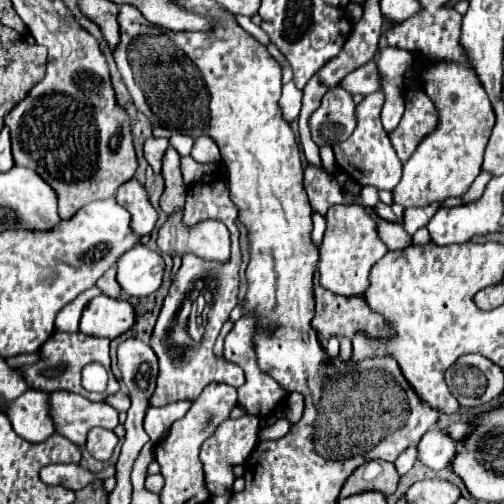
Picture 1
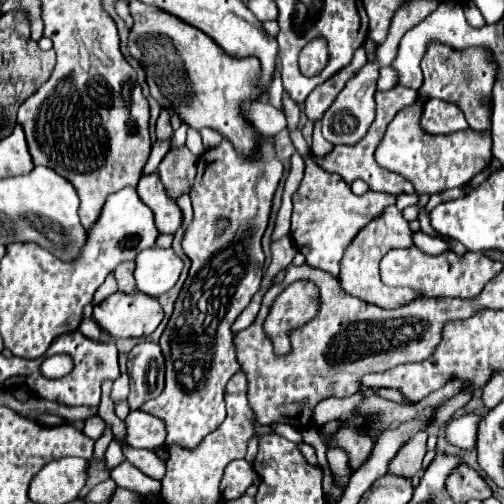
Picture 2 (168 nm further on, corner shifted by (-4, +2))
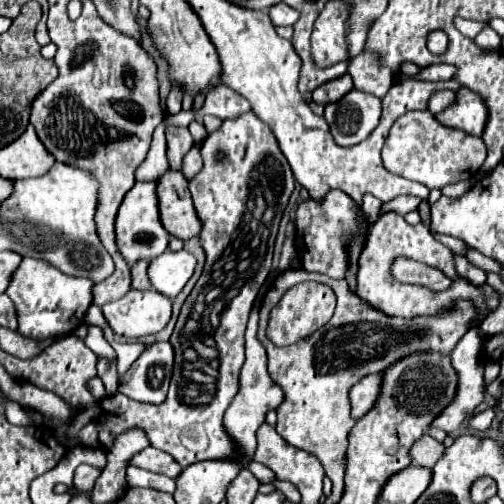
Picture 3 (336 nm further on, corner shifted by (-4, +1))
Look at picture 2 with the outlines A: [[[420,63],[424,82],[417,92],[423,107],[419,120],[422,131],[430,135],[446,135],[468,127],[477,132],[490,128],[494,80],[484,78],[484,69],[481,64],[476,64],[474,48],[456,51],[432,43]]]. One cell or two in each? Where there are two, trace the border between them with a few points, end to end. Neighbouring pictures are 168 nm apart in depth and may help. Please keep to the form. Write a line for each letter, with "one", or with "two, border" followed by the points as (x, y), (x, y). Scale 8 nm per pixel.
A: two, border (421, 100), (427, 96), (432, 96), (452, 101), (463, 113), (469, 126)

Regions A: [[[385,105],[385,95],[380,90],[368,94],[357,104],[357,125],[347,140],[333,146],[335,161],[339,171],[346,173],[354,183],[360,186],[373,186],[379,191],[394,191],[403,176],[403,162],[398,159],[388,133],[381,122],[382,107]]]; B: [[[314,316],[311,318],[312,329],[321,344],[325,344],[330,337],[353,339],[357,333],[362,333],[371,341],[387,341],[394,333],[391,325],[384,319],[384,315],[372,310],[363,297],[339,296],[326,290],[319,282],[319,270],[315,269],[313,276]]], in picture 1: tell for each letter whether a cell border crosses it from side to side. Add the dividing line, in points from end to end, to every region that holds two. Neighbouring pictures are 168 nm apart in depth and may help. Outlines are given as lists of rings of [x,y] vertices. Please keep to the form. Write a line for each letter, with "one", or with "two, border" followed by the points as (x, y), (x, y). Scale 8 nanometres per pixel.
A: one
B: one

